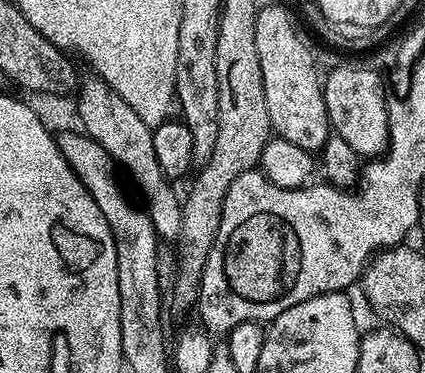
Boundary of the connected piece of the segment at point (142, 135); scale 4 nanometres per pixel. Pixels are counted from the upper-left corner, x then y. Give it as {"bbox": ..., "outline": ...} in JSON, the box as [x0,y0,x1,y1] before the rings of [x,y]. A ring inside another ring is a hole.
{"bbox":[75,75,182,241],"outline":[[[96,75],[80,82],[75,93],[80,118],[85,128],[84,134],[95,140],[118,166],[129,173],[138,191],[141,193],[143,205],[150,216],[157,232],[158,238],[165,241],[176,240],[180,236],[182,213],[179,195],[177,197],[171,187],[170,178],[165,176],[159,161],[155,156],[155,143],[153,142],[153,129],[139,115],[135,115],[132,107],[119,99],[115,91],[106,81]]]}

